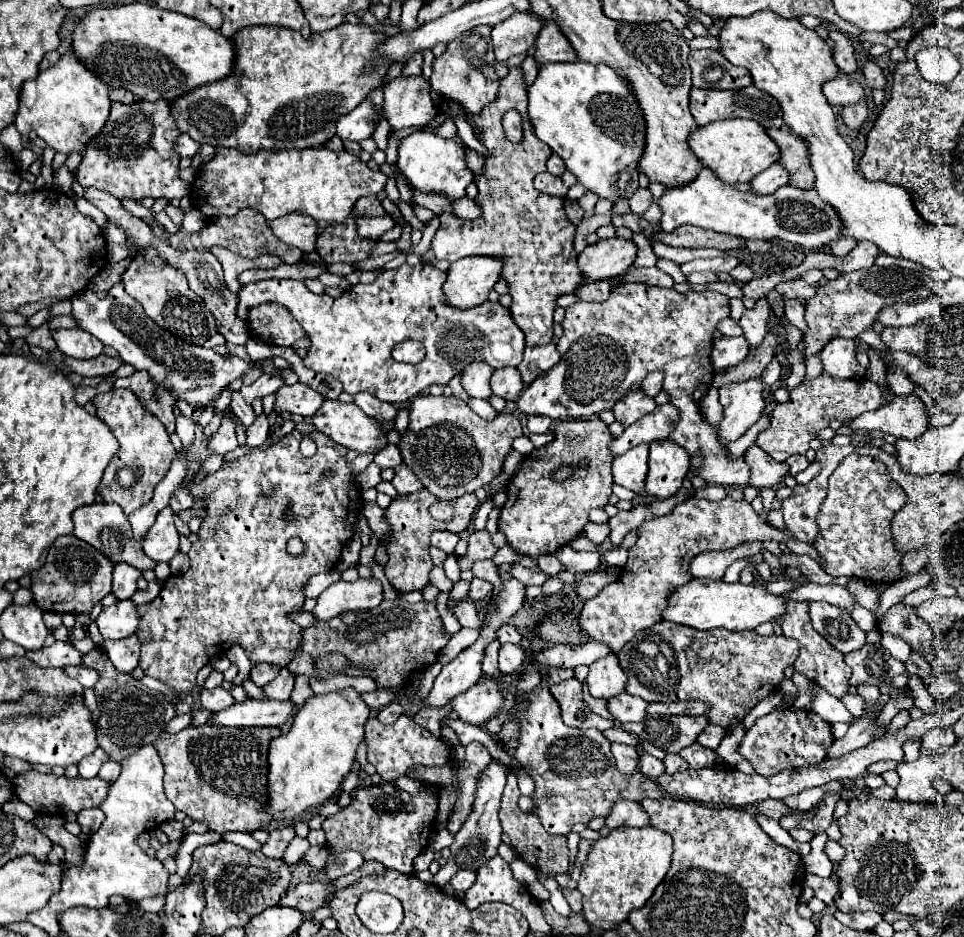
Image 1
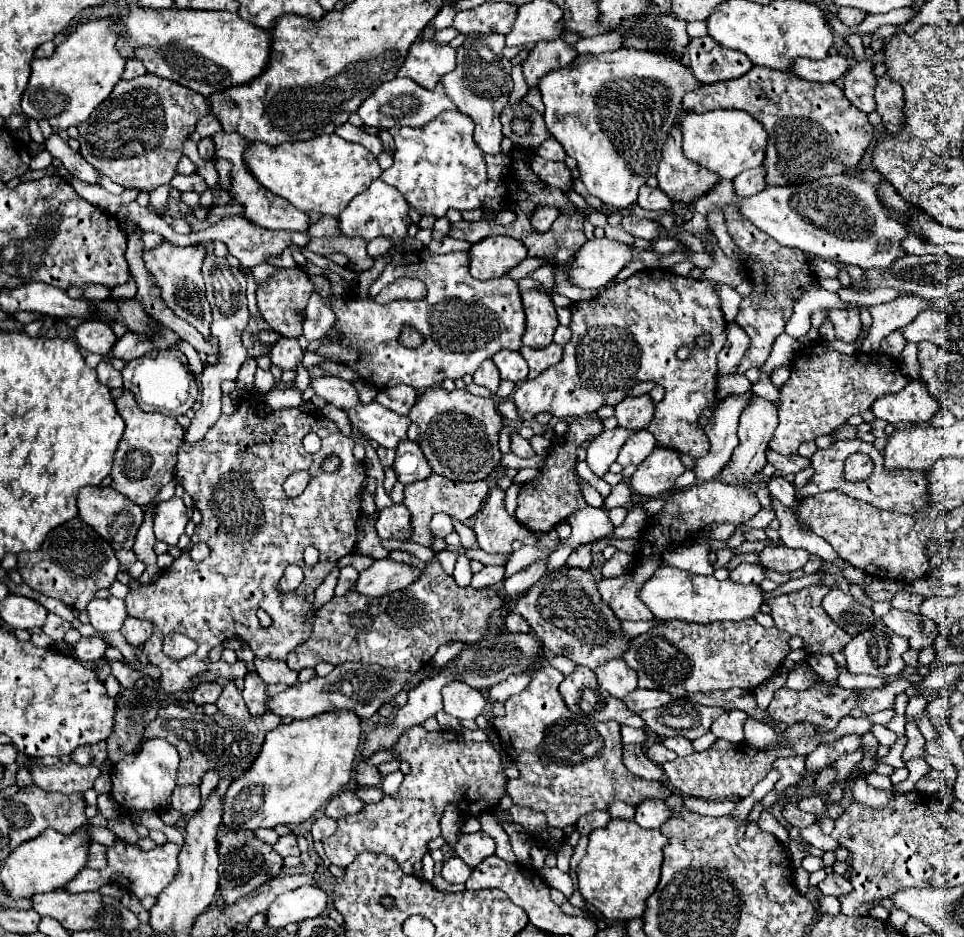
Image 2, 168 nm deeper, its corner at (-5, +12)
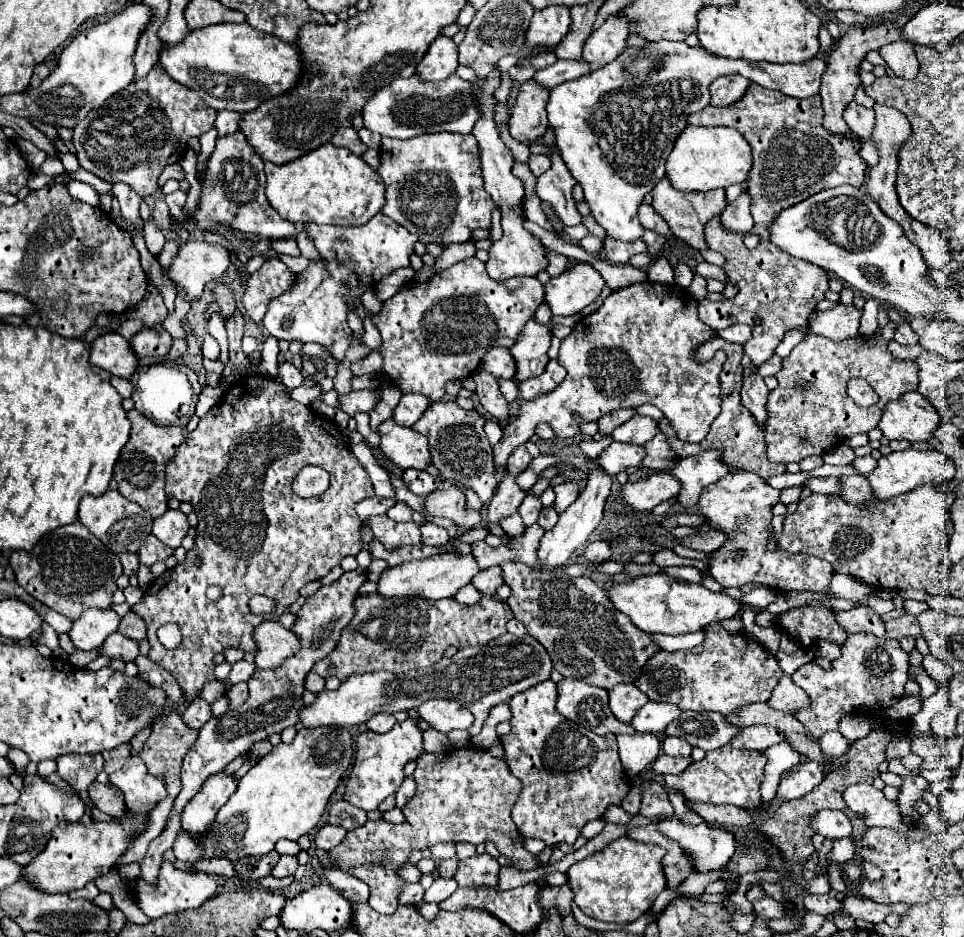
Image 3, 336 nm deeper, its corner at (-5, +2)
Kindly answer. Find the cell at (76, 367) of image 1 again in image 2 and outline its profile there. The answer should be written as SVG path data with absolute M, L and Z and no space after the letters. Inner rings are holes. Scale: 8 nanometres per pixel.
M125 333L121 339L117 339L117 343L113 345L111 353L107 355L107 359L121 359L121 361L133 361L143 357L147 351L151 351L153 345L149 345L149 341L133 335L133 333Z

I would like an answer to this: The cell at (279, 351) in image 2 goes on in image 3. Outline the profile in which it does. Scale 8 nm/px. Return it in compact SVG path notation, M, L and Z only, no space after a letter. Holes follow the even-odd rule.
M377 213L361 227L333 227L333 225L305 225L319 259L311 259L309 267L295 275L295 285L271 299L263 327L269 335L289 341L315 341L331 349L331 357L339 363L351 347L351 329L347 325L349 311L357 311L361 295L375 287L385 275L395 269L409 267L409 257L415 253L417 237L393 223L383 213Z

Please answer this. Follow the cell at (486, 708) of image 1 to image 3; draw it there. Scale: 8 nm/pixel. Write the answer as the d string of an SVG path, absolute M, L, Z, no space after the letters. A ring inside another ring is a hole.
M429 699L417 707L417 713L431 729L449 733L453 729L469 729L473 723L473 713L459 703L447 699Z

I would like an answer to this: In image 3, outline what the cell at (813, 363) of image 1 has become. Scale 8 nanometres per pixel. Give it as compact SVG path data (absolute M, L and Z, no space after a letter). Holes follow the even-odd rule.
M875 299L865 301L861 329L859 329L861 335L873 335L877 331L877 309L879 309L879 301L875 301Z

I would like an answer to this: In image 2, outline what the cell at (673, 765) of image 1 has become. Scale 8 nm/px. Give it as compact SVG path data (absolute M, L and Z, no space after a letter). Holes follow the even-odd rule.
M675 737L675 739L665 739L663 741L673 753L677 753L679 757L683 757L683 755L689 755L689 753L693 753L693 745L691 745L691 741L689 739L683 739L683 737Z

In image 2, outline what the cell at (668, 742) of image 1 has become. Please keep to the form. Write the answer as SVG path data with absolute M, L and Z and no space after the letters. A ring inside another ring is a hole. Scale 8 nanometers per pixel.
M671 701L669 705L641 711L637 713L645 725L657 733L659 737L685 737L685 739L697 739L705 733L709 733L711 723L725 713L721 707L703 707L693 701Z

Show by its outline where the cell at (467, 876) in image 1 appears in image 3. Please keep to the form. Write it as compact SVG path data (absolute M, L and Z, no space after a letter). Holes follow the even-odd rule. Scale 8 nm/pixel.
M437 877L433 881L433 885L425 891L423 903L439 903L439 901L447 899L455 889L457 889L457 883L453 883L453 879L441 879L441 877Z

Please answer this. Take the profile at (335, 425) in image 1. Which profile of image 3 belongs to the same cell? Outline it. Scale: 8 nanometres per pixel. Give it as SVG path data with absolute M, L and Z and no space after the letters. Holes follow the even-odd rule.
M389 419L379 425L379 435L383 455L395 465L403 469L425 469L433 463L427 437L413 431L411 427L401 427L393 419Z

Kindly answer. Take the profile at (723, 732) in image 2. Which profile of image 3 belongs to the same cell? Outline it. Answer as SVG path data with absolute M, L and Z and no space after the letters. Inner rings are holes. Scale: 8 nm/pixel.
M751 725L741 729L741 735L733 739L735 749L755 749L755 751L765 751L771 745L777 745L785 741L785 735L781 731L775 731L769 725Z

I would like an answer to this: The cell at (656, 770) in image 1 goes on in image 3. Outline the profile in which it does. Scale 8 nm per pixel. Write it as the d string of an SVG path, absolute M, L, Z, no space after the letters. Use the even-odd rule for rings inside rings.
M659 755L653 763L655 773L665 775L665 773L683 773L689 765L693 763L691 757L669 757L669 755Z

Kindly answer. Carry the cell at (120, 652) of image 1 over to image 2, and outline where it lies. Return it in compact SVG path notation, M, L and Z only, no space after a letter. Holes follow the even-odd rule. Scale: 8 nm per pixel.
M127 617L121 627L123 637L133 647L141 647L151 637L151 631L153 631L153 625L149 625L149 621L141 621L141 619L133 619L133 617Z

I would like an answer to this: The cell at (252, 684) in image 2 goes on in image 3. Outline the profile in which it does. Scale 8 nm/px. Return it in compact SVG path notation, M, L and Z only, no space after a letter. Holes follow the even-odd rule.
M357 567L355 571L343 573L335 583L319 587L307 599L307 603L301 607L301 611L297 613L297 621L291 627L291 631L301 641L301 651L297 651L295 655L285 659L285 663L281 663L275 669L255 671L251 675L251 679L249 679L249 699L241 707L229 709L221 717L211 717L199 729L199 737L197 737L197 741L193 745L193 751L189 751L185 755L185 759L183 759L183 765L181 765L183 789L175 799L169 821L165 825L165 831L157 839L151 841L151 845L147 849L147 855L141 861L141 875L139 877L145 883L149 883L149 885L157 883L159 867L163 863L163 853L167 849L171 849L173 839L177 837L177 831L181 829L181 811L183 811L185 803L189 803L189 799L193 799L193 795L197 795L197 791L201 789L201 783L209 775L225 769L233 759L237 759L241 753L251 749L251 745L255 745L257 741L265 741L271 735L281 733L285 727L295 727L299 723L299 713L305 707L305 703L303 703L305 677L311 671L311 667L319 659L325 659L333 651L333 647L337 645L337 639L341 637L341 631L353 619L353 613L355 613L353 603L359 597L359 587L365 581L367 581L367 571Z

